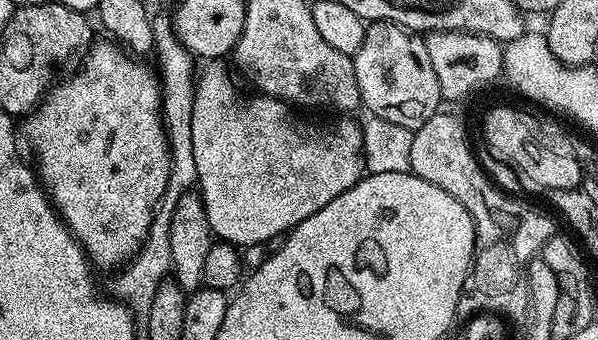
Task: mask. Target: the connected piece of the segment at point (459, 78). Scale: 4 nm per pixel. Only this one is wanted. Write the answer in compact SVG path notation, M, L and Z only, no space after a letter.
M432 31L425 36L428 57L432 60L432 69L436 69L436 81L442 90L443 100L466 99L473 91L486 87L497 75L503 74L502 53L503 44L497 39L489 39L483 35L473 35L467 31Z

